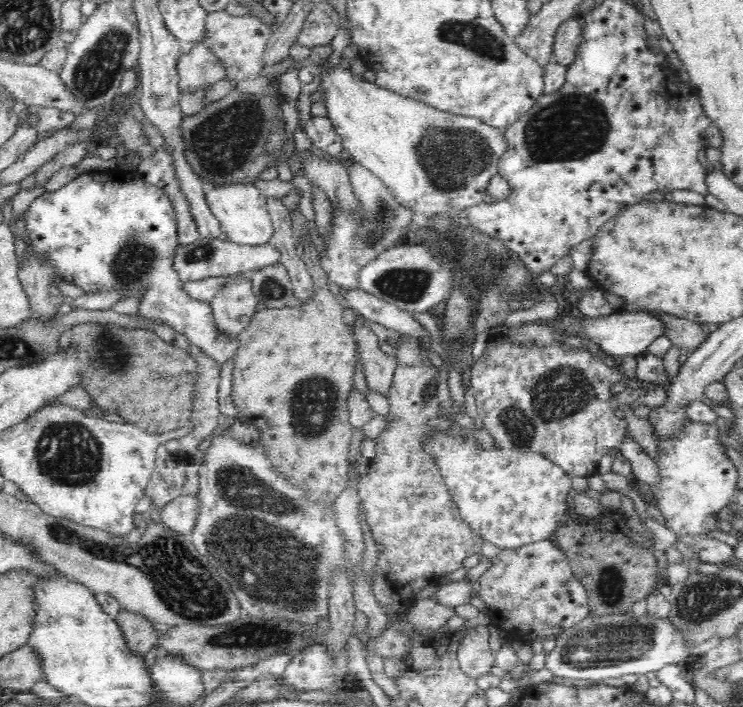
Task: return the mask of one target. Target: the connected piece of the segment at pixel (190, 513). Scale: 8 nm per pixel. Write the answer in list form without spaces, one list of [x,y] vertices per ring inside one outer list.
[[[180,496],[165,504],[160,512],[160,520],[170,531],[190,536],[198,505],[197,496]]]

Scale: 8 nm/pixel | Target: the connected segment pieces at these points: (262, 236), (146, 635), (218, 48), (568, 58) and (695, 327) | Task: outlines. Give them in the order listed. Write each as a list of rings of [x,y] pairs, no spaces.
[[[226,184],[226,186],[208,186],[206,199],[210,210],[220,221],[221,230],[227,241],[240,246],[262,246],[270,243],[275,234],[275,227],[266,208],[266,196],[252,184]]]
[[[122,610],[116,617],[126,640],[126,647],[134,657],[144,657],[156,644],[159,633],[141,615]]]
[[[226,10],[209,12],[205,24],[205,32],[208,33],[208,40],[204,44],[212,47],[212,51],[224,61],[226,65],[226,79],[236,82],[236,91],[249,92],[249,94],[268,94],[271,88],[271,80],[262,76],[264,68],[261,63],[263,50],[271,34],[272,27],[266,26],[259,18],[248,14],[234,16]]]
[[[576,17],[566,19],[558,28],[554,40],[553,61],[570,66],[578,56],[578,46],[584,42],[584,31]]]
[[[662,312],[650,313],[666,321],[665,336],[673,342],[674,346],[678,346],[684,355],[694,352],[710,336],[710,332],[706,329],[705,324],[678,318],[677,316]]]

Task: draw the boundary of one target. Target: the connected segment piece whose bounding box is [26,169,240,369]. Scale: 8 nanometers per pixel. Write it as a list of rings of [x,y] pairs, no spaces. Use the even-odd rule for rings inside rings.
[[[108,169],[93,174],[80,174],[65,187],[42,193],[31,202],[27,211],[26,223],[32,232],[32,251],[46,253],[50,257],[48,264],[58,267],[66,282],[89,294],[111,288],[122,289],[126,296],[144,291],[138,306],[139,314],[164,319],[166,323],[170,323],[207,354],[220,369],[224,364],[235,360],[240,348],[238,335],[223,334],[218,329],[211,304],[192,300],[181,289],[182,282],[173,267],[173,254],[180,245],[177,221],[174,206],[164,189],[148,184],[141,173]]]

